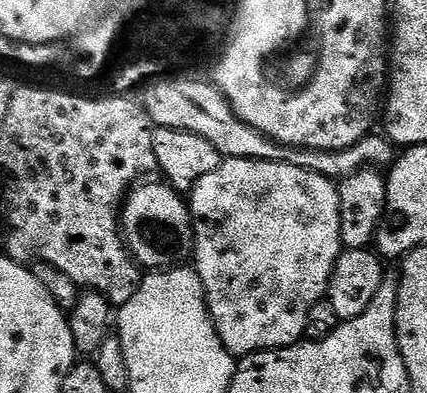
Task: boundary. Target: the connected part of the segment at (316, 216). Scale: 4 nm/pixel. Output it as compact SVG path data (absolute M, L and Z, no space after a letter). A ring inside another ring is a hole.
M224 158L217 165L217 169L213 169L213 173L205 173L205 177L197 181L197 185L189 192L189 206L191 228L195 234L193 269L201 277L201 285L207 298L207 311L228 353L242 357L258 351L276 351L278 347L292 347L300 342L305 336L305 321L309 309L313 309L313 305L324 302L333 265L345 249L341 241L341 205L338 186L325 176L313 173L309 169L301 169L297 165L260 159Z

